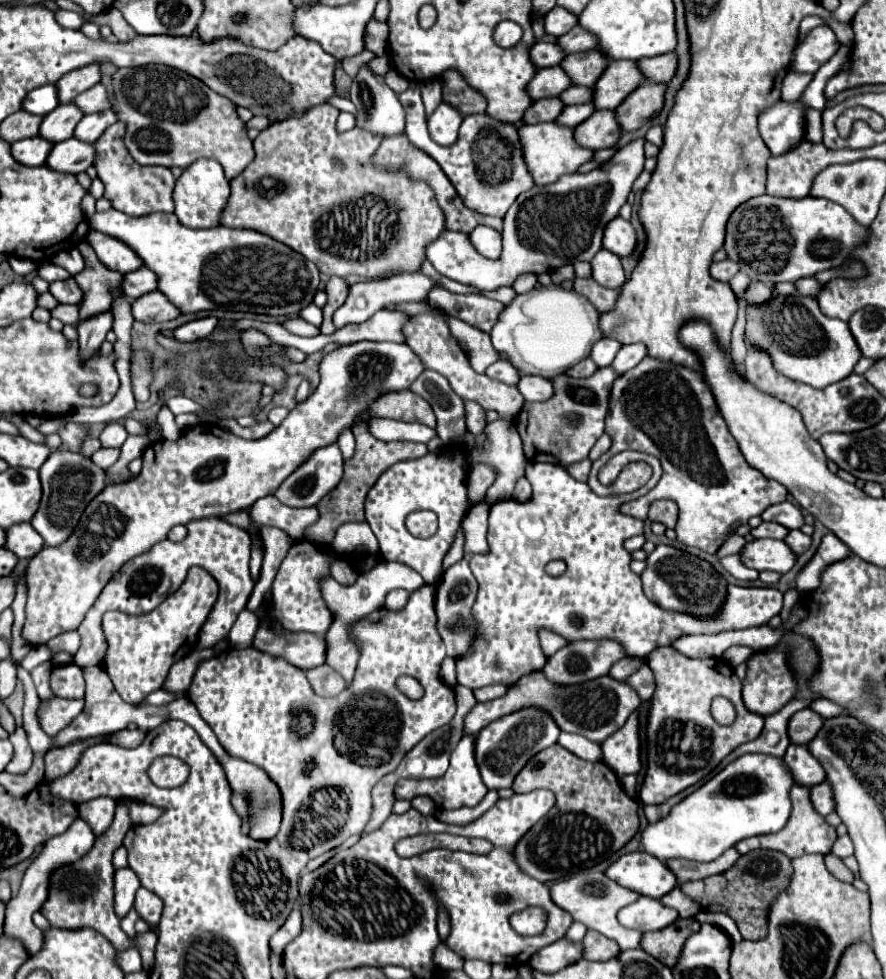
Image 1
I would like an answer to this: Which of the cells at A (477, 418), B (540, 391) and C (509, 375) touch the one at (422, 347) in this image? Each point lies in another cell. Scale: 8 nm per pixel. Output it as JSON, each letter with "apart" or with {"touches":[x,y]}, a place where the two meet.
{"A":{"touches":[476,403]},"B":{"touches":[519,393]},"C":{"touches":[499,380]}}

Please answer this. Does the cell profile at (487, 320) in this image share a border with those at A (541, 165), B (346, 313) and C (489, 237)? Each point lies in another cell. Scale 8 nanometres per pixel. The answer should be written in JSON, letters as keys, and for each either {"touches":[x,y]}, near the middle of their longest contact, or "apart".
{"A":"apart","B":{"touches":[429,291]},"C":"apart"}

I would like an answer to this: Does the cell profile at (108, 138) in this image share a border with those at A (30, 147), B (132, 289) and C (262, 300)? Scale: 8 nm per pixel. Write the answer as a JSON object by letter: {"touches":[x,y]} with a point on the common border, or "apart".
{"A":"apart","B":"apart","C":{"touches":[142,214]}}

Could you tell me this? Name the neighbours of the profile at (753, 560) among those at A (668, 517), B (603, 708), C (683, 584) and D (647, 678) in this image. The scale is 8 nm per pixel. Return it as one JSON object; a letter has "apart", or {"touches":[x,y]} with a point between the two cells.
{"A":"apart","B":"apart","C":"apart","D":"apart"}

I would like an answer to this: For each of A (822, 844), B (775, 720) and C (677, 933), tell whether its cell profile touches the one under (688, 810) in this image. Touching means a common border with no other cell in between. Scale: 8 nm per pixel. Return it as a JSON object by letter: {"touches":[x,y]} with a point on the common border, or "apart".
{"A":{"touches":[772,832]},"B":{"touches":[755,752]},"C":"apart"}

